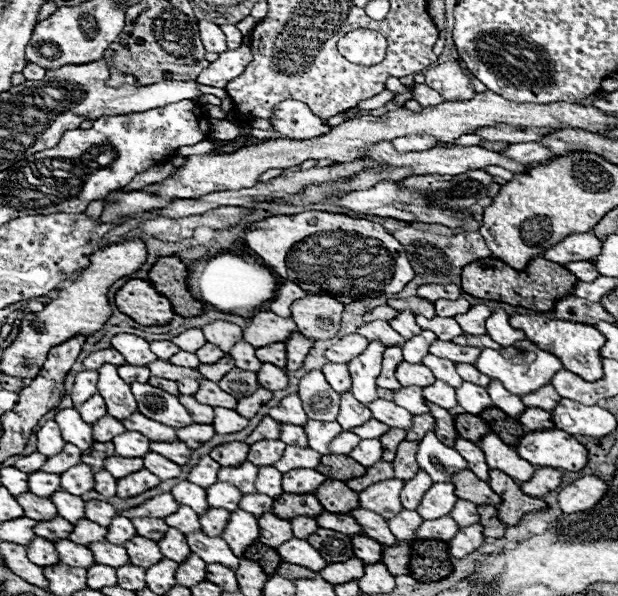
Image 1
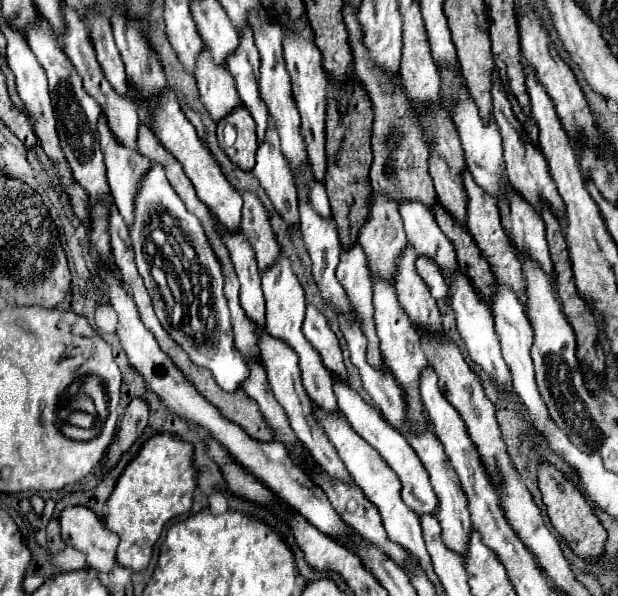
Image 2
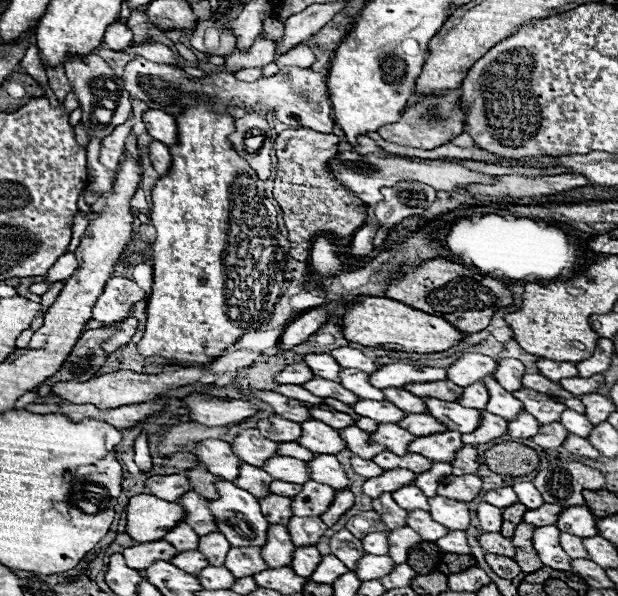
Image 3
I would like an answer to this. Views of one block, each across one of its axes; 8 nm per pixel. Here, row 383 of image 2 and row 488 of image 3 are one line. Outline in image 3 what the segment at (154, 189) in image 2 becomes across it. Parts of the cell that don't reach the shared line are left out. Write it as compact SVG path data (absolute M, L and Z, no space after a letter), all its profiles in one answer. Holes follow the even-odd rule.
M218 480L216 482L218 488L218 498L216 500L208 500L208 508L212 510L212 516L216 520L216 528L228 538L228 542L232 546L262 546L266 542L266 530L268 530L268 522L260 512L260 504L258 500L246 492L244 488L236 486L230 480Z

